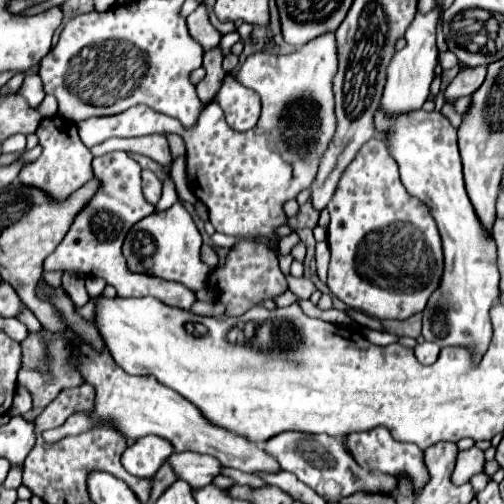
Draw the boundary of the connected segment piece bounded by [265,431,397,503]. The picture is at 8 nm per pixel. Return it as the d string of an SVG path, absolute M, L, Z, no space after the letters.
M287 431L283 435L277 435L275 439L269 439L265 443L265 451L269 455L275 455L283 471L289 471L297 475L297 479L305 485L309 485L317 495L321 495L325 501L339 503L343 497L349 497L353 493L379 493L379 495L393 495L397 489L397 477L381 473L377 469L365 469L347 453L345 445L339 439L331 439L329 435L299 435L295 431Z

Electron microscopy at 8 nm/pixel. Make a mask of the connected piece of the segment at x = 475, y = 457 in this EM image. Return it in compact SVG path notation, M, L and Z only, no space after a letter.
M471 447L467 451L459 451L457 467L453 471L453 483L455 485L467 483L475 473L483 473L483 465L485 465L485 457L481 449Z

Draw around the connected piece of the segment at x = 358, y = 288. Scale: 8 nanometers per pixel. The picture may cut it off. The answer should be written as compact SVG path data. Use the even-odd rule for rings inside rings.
M371 139L359 149L355 159L343 171L327 209L331 213L331 223L327 227L327 245L331 249L327 287L331 293L349 309L363 311L377 319L403 321L421 313L443 277L441 235L429 207L413 195L407 195L407 189L399 179L399 167L387 155L383 143Z

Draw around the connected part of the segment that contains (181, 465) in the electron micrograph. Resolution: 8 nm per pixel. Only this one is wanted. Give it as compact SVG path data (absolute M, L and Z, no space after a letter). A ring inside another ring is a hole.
M195 453L171 455L167 463L191 487L203 487L211 483L217 475L221 475L221 463L211 455L195 455Z

